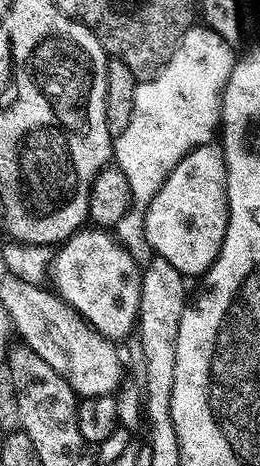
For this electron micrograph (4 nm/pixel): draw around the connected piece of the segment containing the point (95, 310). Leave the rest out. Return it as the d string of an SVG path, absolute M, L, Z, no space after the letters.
M80 229L54 254L49 279L60 299L107 339L120 341L136 328L141 297L140 264L107 229Z

